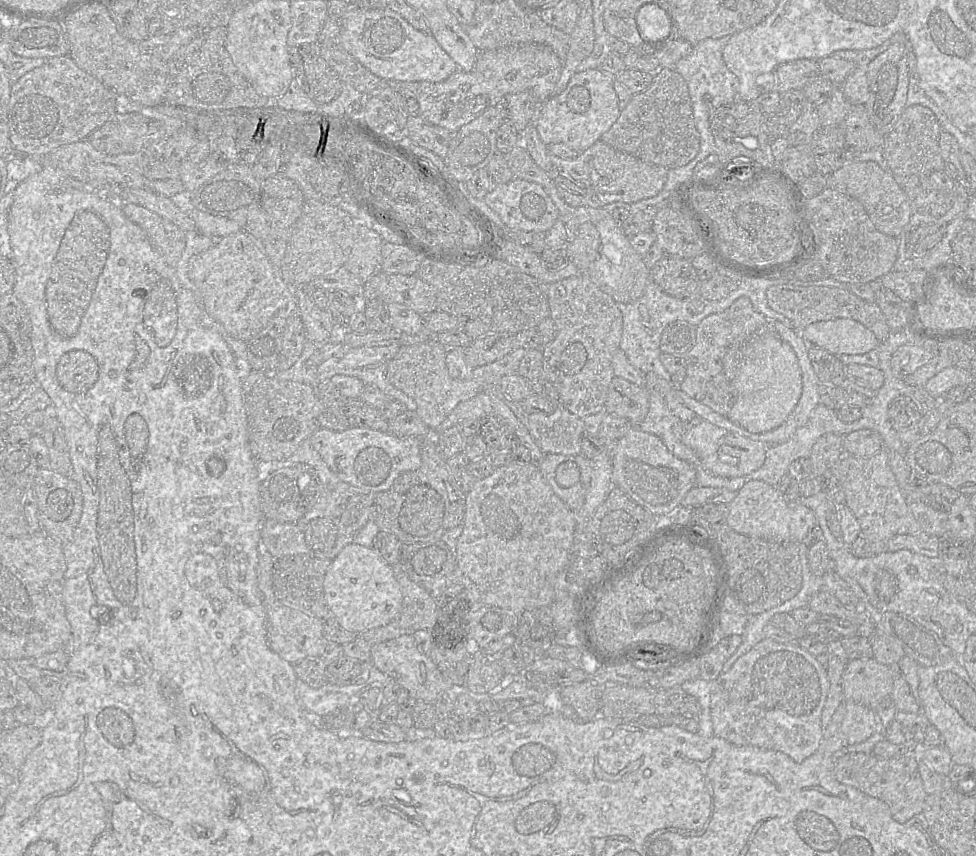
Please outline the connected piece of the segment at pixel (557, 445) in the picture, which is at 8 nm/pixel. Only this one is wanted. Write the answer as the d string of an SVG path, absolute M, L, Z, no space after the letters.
M561 405L551 414L527 415L526 423L533 441L544 454L582 454L583 420Z

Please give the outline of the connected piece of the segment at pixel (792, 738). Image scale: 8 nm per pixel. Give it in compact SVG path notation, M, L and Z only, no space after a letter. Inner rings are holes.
M765 638L742 655L728 672L711 683L710 716L713 734L735 745L756 746L784 753L796 763L813 755L821 742L822 711L830 687L826 668L799 645Z

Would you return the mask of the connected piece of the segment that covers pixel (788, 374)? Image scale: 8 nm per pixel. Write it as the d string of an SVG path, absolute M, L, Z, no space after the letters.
M773 330L759 333L738 348L727 351L723 358L725 376L734 390L734 404L727 418L751 433L762 433L781 426L795 409L802 394L802 379L792 347Z

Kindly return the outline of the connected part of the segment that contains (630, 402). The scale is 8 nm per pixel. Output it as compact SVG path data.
M614 377L608 388L605 413L629 420L633 425L641 423L649 410L649 390L628 380Z

